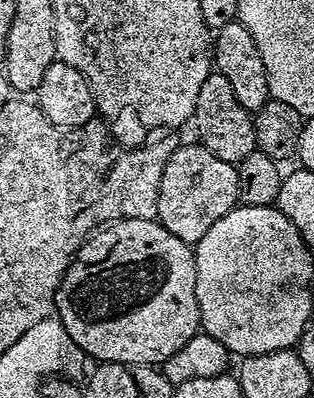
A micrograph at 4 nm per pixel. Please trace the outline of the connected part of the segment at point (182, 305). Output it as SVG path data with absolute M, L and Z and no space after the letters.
M124 219L123 221L112 221L109 225L101 226L97 231L89 234L78 252L74 254L74 260L66 269L62 282L58 288L56 298L56 316L61 321L64 331L76 343L76 347L82 349L87 358L95 357L98 363L124 363L125 365L153 365L161 366L167 361L188 339L199 332L200 322L198 320L198 300L196 299L196 263L194 262L194 250L191 246L185 245L172 231L168 231L158 220L148 219Z

